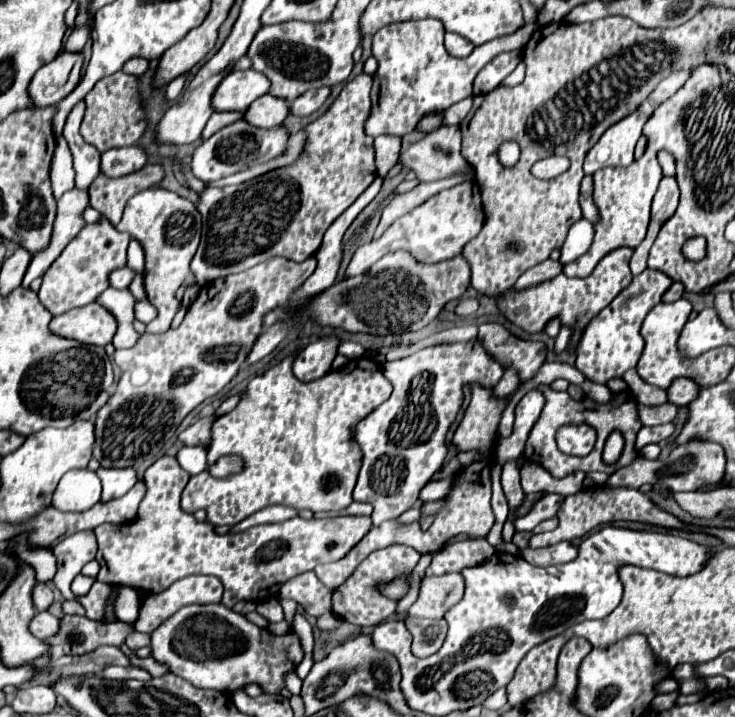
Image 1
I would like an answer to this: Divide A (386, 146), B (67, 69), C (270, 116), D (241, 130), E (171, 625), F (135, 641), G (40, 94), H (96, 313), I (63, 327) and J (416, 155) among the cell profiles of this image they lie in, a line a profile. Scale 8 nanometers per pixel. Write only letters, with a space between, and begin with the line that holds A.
A
B G
C
D
E
F
H I
J

